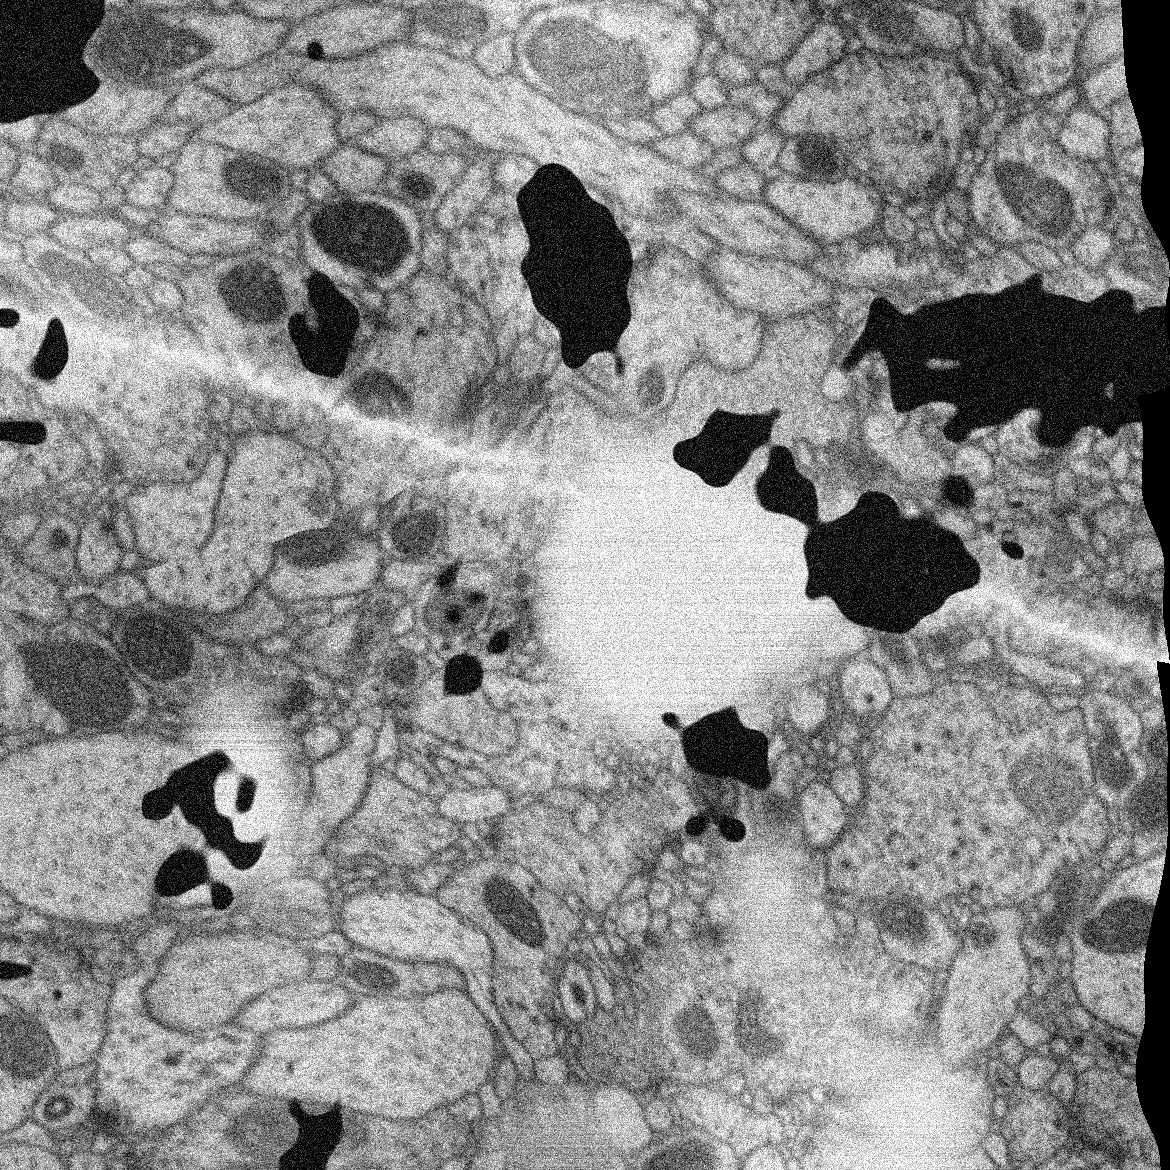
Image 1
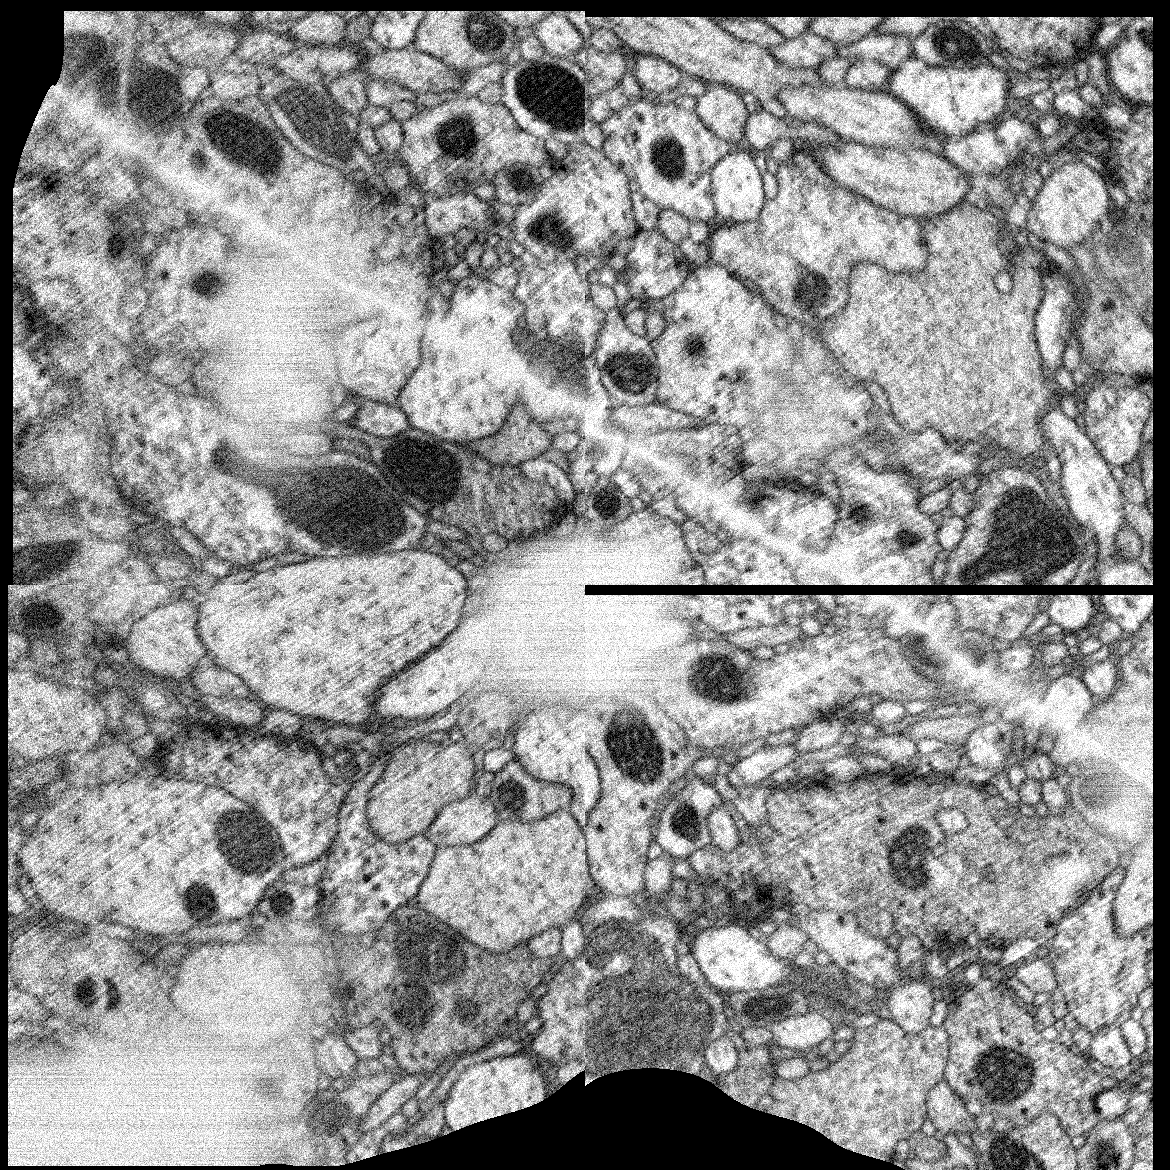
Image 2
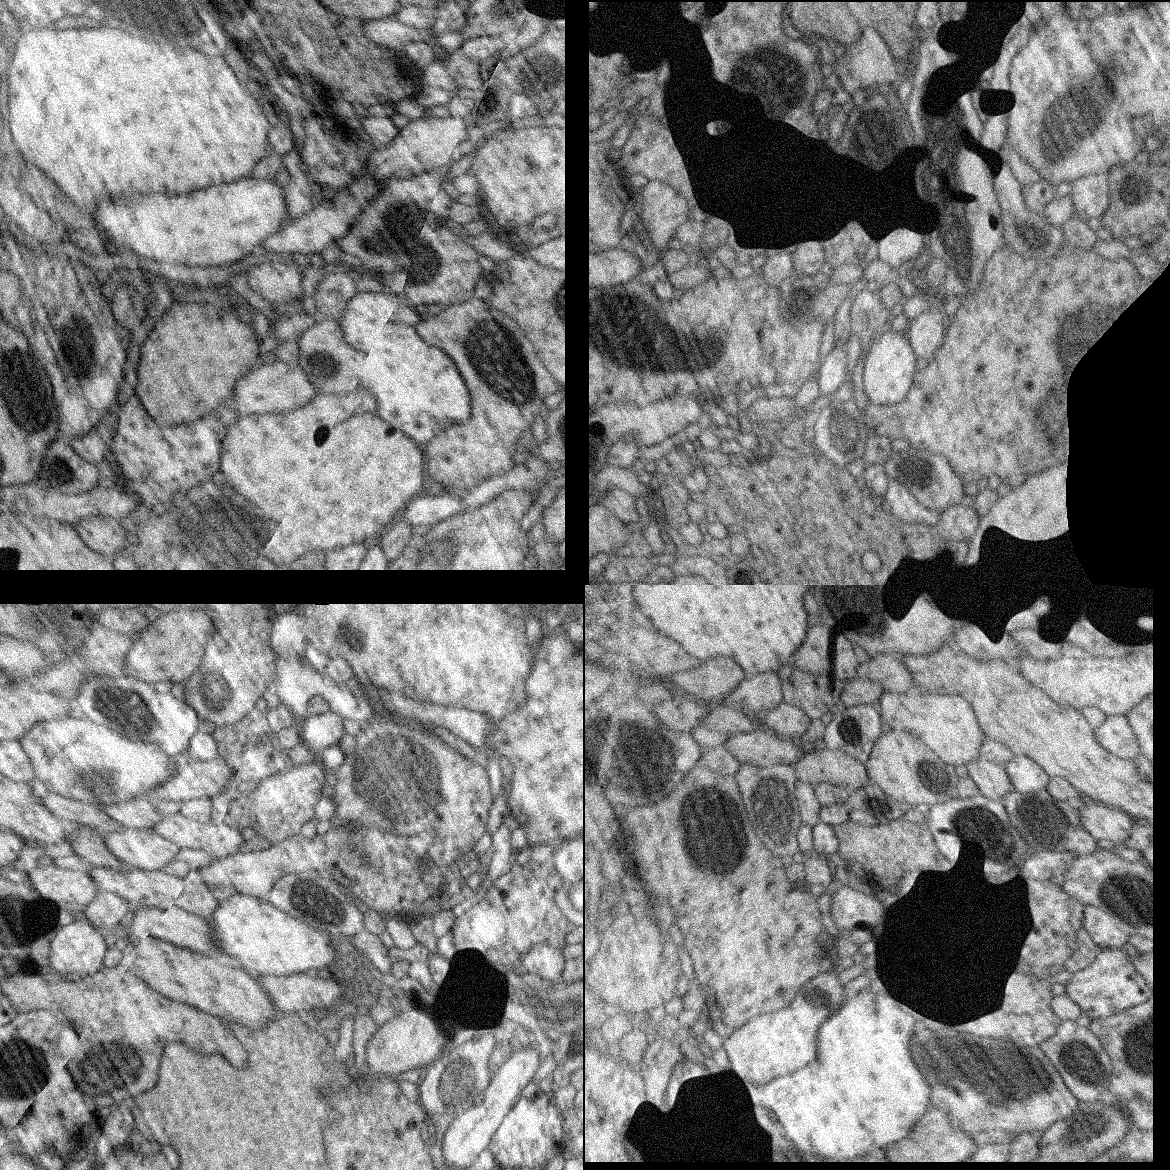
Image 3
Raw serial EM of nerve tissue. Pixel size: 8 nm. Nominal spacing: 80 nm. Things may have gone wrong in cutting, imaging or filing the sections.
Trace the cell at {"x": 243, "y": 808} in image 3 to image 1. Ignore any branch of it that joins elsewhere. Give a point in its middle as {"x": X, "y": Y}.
{"x": 824, "y": 45}

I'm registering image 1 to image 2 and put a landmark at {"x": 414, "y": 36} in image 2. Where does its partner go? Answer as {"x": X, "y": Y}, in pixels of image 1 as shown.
{"x": 165, "y": 197}

